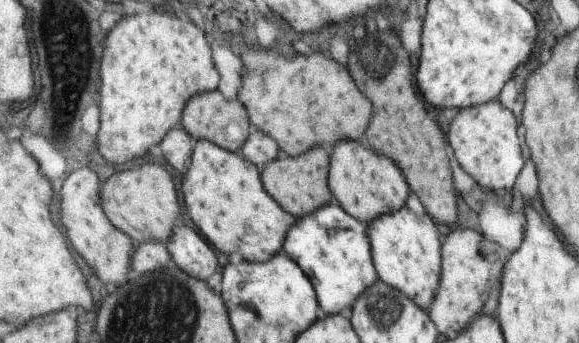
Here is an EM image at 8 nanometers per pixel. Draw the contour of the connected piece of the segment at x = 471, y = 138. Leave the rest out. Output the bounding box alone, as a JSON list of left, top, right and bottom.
[446,100,524,191]

